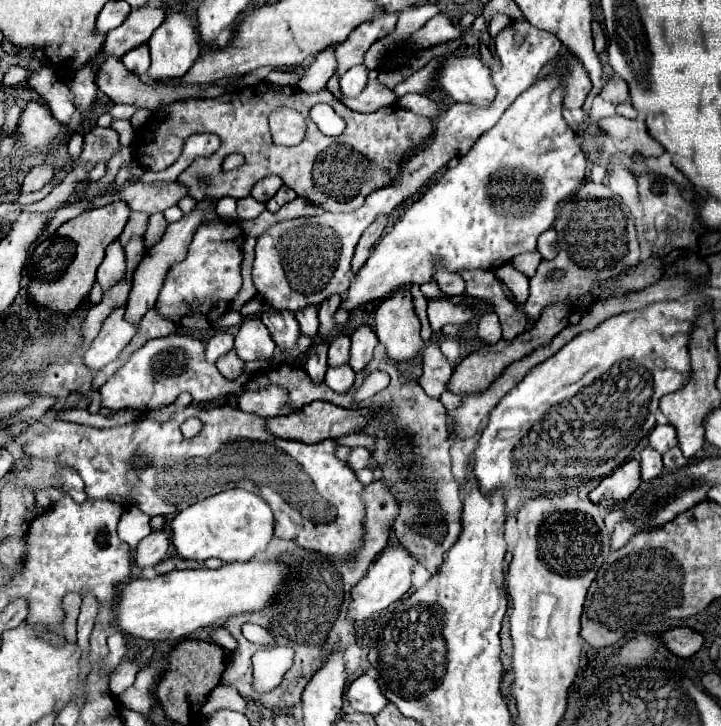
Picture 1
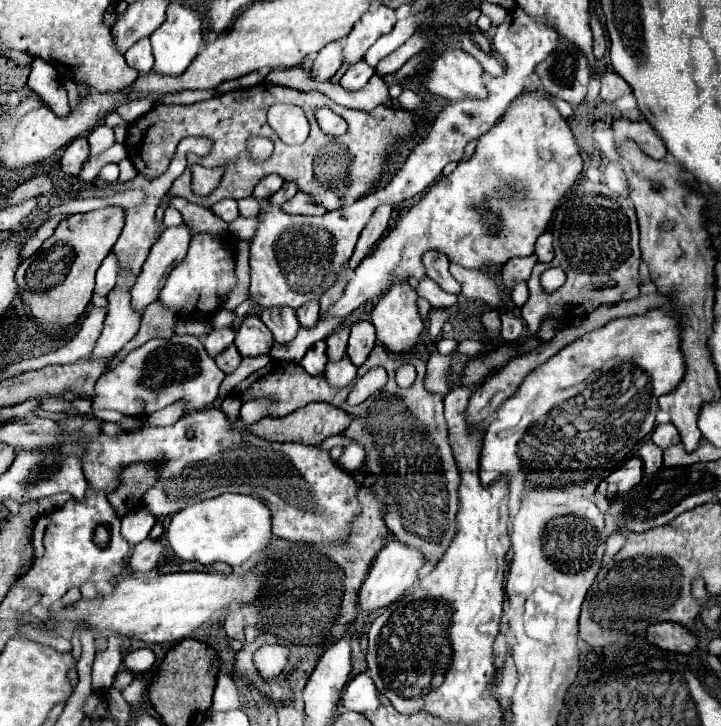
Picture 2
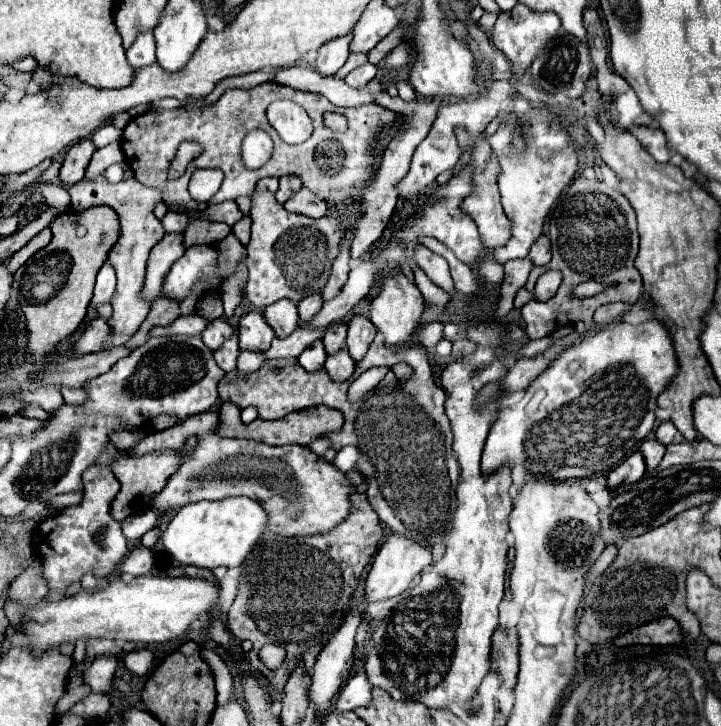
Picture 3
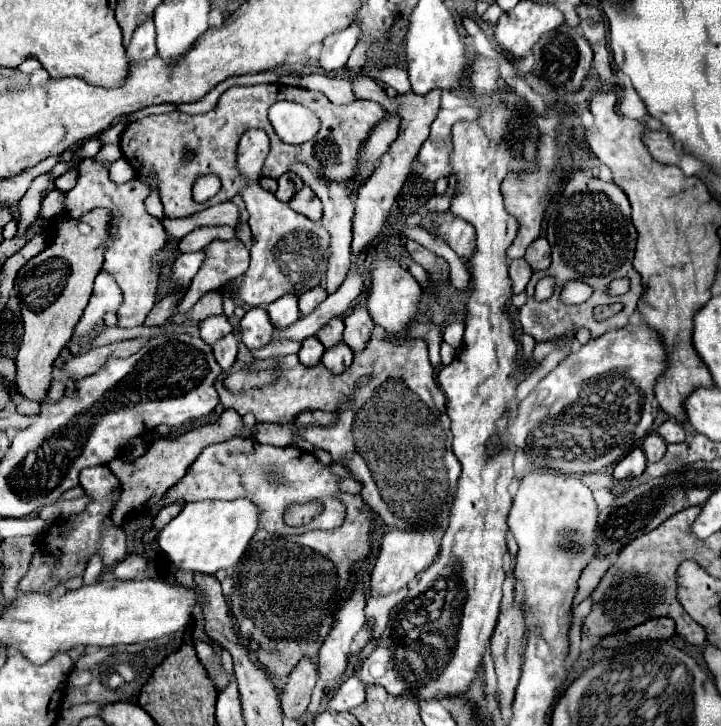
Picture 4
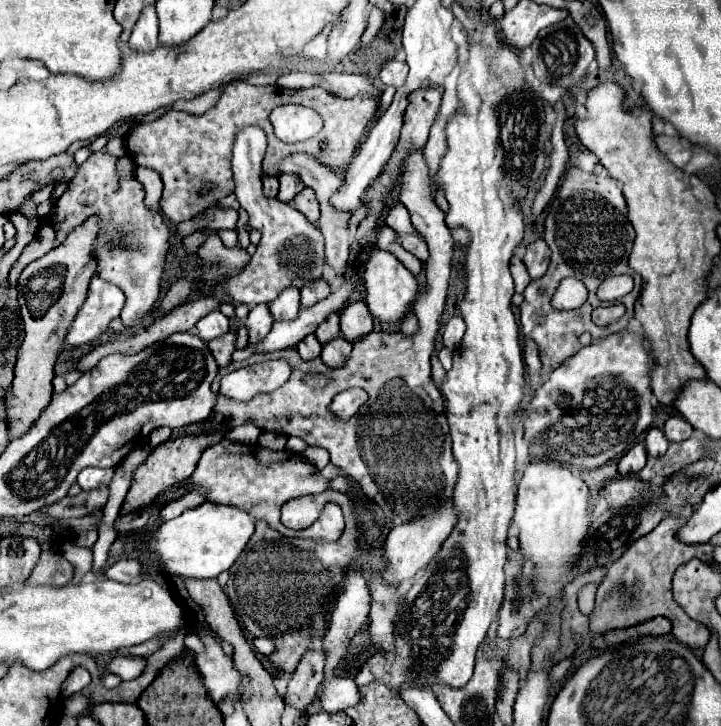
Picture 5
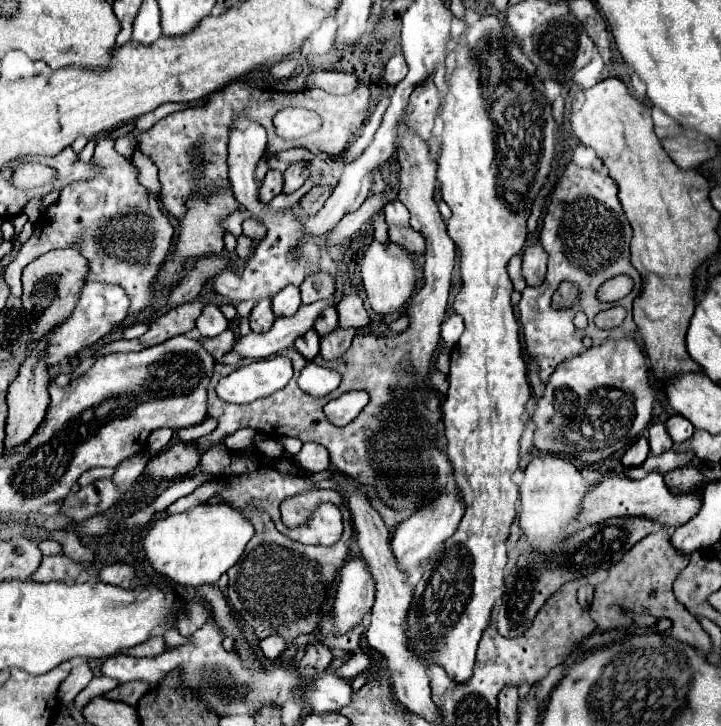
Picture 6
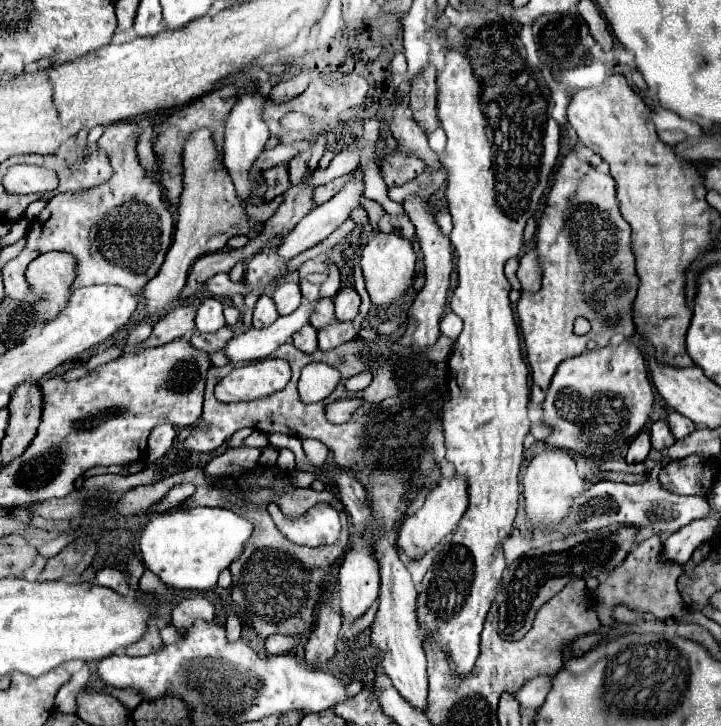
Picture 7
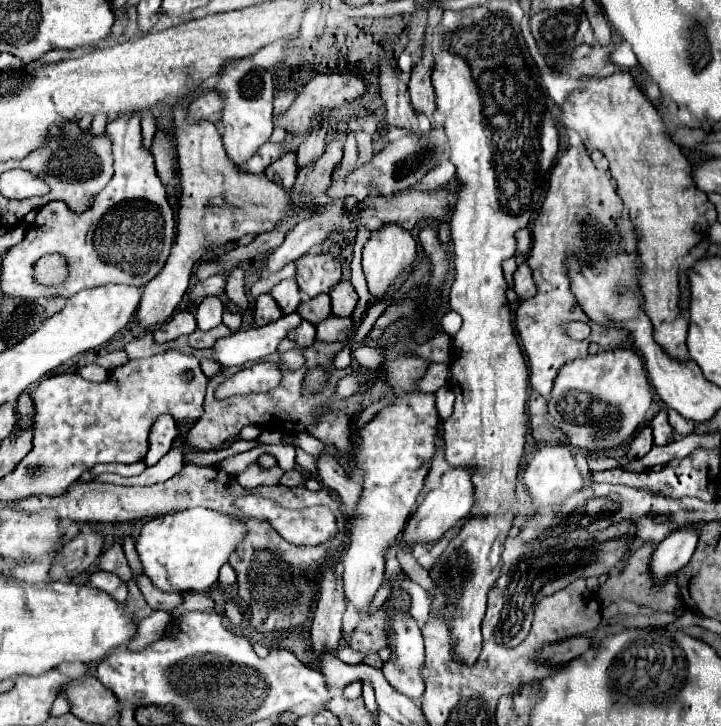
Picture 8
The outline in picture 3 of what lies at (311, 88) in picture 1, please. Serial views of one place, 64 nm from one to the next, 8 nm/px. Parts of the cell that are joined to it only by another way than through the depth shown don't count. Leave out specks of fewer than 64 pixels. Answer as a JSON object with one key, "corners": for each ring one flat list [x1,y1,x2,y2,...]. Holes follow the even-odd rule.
{"corners":[[348,32,346,36,340,36,340,38,328,40,326,44,322,44,320,50,318,50,316,70,322,76,334,76,344,66,344,62,348,60,348,54,350,54,348,44,350,42,352,42,352,32]]}

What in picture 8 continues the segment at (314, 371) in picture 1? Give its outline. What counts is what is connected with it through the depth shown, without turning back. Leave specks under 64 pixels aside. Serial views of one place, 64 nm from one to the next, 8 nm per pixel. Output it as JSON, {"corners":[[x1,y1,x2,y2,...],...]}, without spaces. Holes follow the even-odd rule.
{"corners":[[302,320,298,328,294,328,292,332,288,332,288,338,294,340,298,346,306,348,314,342,316,338,316,326,314,324,308,324,308,320]]}

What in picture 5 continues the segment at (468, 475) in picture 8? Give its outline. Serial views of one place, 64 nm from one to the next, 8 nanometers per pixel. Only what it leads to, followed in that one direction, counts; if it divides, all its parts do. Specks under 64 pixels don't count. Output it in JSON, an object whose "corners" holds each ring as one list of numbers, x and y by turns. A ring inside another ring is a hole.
{"corners":[[444,504,444,508,440,508,440,512,436,512,436,516,422,516,420,520,408,520,400,526,394,526,384,542,384,550,386,550,384,578,388,582,402,582,402,580,408,580,414,574,418,574,422,568,426,568,430,564,430,560,438,554,444,540,454,530,456,522,458,522,458,512,454,510,452,504]]}

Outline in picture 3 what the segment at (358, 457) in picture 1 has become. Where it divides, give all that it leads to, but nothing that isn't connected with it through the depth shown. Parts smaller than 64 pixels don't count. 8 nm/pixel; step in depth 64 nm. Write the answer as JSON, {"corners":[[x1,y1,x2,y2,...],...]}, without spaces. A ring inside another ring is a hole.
{"corners":[[346,446,346,448,342,448,342,450,336,454,336,458,334,458,334,462,332,462,332,464,334,464,338,470,348,472,348,470,352,470,352,468,354,468,354,464,356,464,358,456,360,456,358,448,354,448,354,446]]}

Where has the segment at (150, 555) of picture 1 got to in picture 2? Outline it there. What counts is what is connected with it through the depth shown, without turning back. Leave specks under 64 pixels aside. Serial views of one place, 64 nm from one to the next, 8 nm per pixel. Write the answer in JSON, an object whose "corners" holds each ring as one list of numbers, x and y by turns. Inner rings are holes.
{"corners":[[144,540,138,546,134,546,132,556,128,560,128,568,132,572,148,572,156,568,160,558,162,558,162,544,158,540]]}

